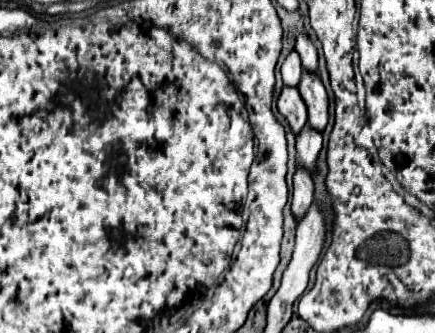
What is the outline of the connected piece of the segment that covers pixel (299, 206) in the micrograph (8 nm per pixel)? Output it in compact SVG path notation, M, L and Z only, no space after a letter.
M297 168L295 176L293 176L293 202L291 202L291 212L293 212L293 218L297 222L305 216L311 202L313 202L311 174L303 172L303 168Z

